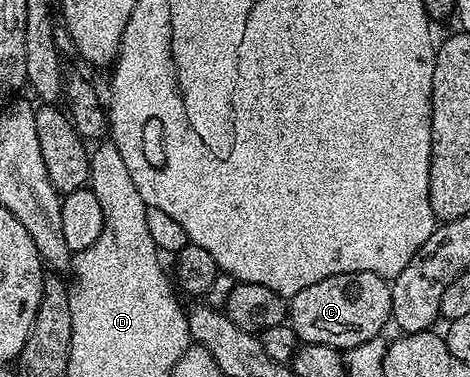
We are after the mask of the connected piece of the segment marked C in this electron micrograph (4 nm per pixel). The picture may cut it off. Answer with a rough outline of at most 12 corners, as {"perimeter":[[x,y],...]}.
{"perimeter":[[317,280],[289,299],[300,343],[341,351],[384,333],[391,282]]}

